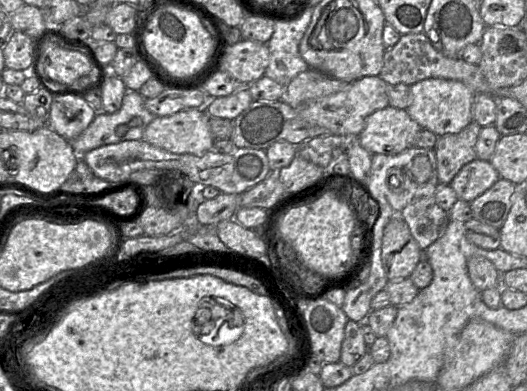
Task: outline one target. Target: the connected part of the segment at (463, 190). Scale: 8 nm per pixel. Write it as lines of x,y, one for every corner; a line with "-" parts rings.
474,159
465,164
450,182
457,199
472,202
500,178
488,160

